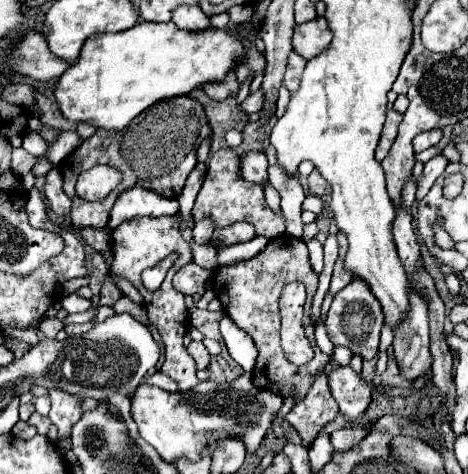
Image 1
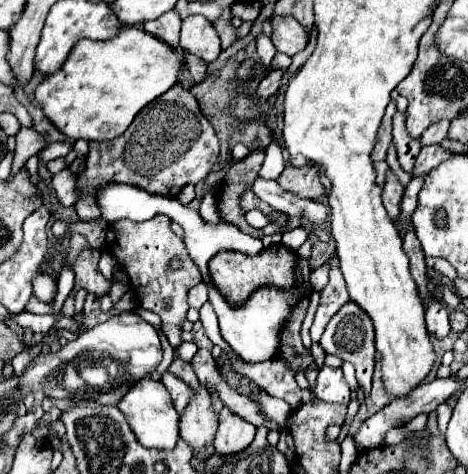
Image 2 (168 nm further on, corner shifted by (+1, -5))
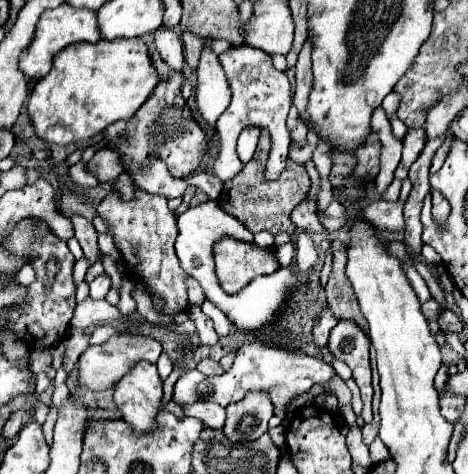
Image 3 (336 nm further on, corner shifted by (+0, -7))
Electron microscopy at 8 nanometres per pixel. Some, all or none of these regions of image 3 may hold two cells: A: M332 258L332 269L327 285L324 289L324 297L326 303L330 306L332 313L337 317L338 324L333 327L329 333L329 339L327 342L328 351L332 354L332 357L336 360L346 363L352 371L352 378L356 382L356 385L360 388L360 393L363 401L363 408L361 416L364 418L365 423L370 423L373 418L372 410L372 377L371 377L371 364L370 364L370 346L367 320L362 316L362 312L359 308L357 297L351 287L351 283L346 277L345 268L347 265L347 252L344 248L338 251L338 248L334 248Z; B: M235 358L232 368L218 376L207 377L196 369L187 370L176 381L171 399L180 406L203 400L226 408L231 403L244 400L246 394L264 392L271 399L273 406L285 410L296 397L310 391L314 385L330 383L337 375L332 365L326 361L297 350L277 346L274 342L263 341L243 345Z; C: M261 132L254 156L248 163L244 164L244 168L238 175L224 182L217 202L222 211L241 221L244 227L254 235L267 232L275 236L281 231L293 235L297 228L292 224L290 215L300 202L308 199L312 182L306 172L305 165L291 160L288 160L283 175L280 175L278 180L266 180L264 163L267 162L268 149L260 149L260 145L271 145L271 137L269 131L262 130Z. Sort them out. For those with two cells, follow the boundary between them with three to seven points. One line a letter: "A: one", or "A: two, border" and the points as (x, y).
A: two, border (339, 320), (341, 318), (350, 318), (365, 332)
B: one
C: one

